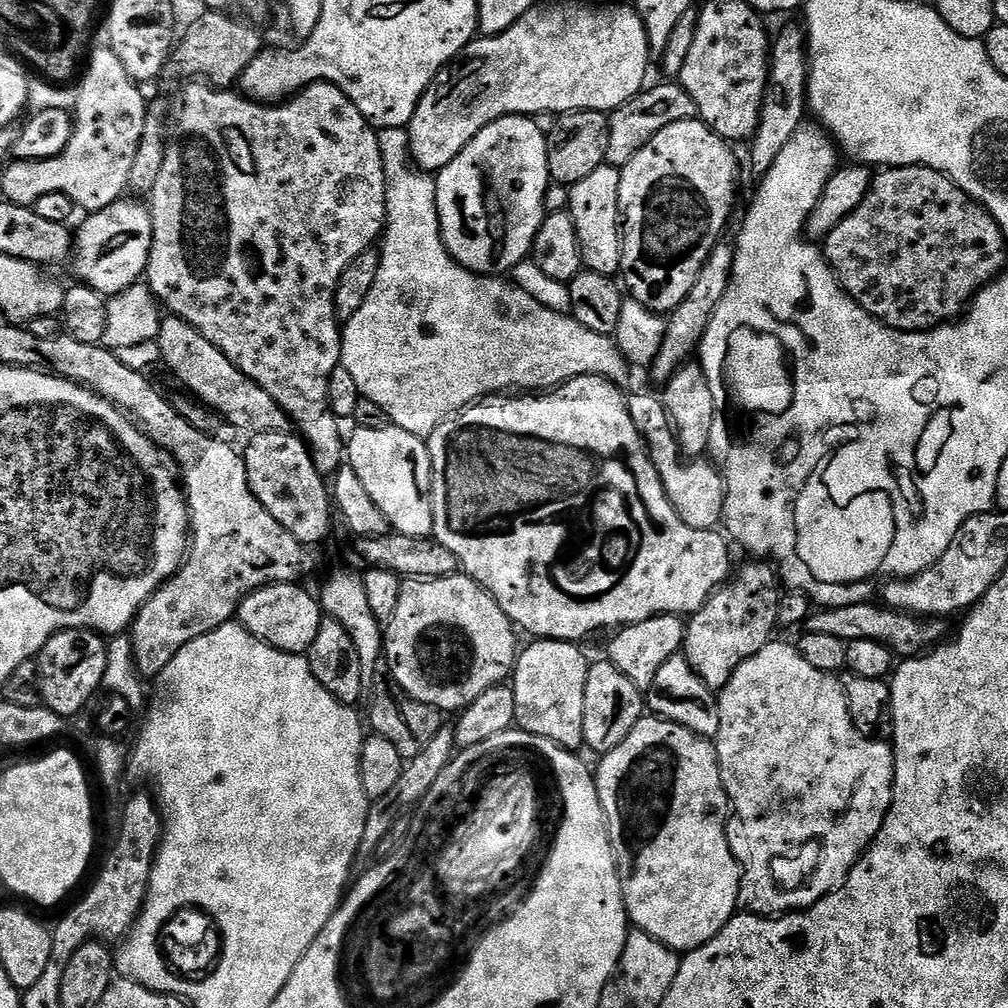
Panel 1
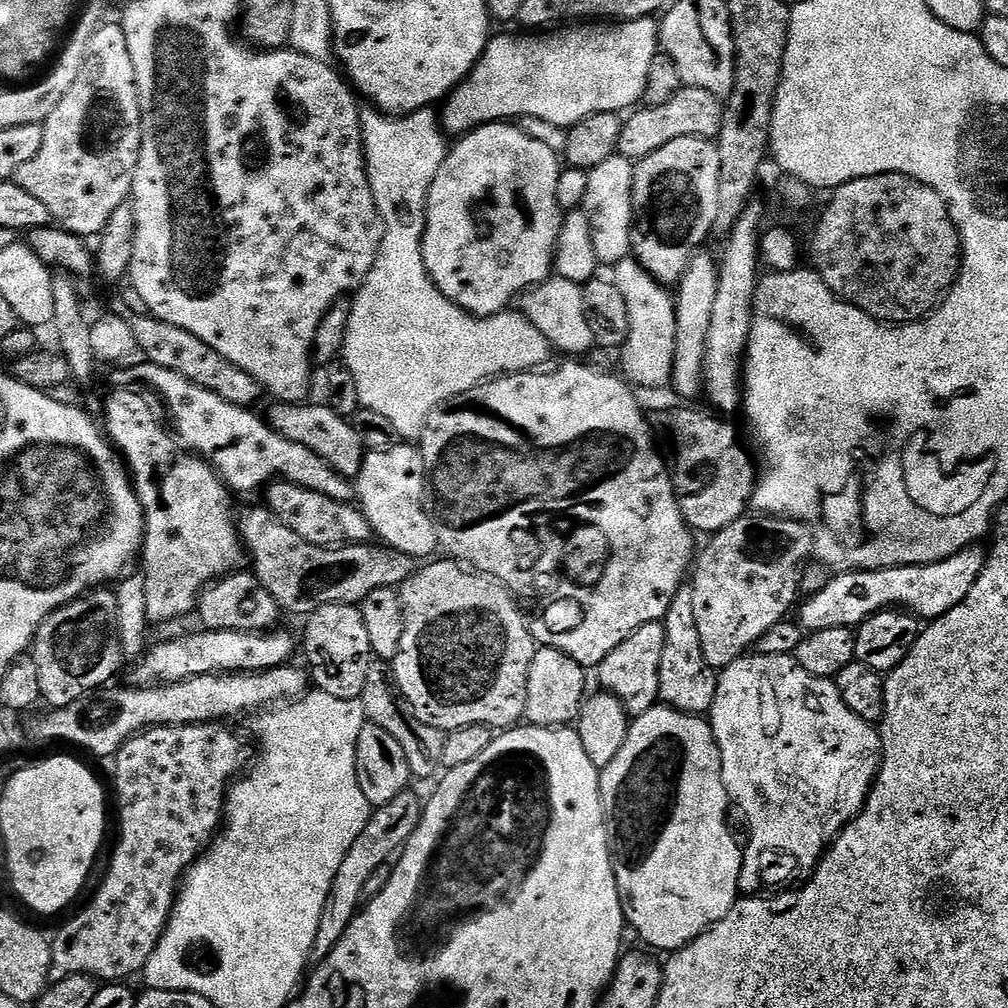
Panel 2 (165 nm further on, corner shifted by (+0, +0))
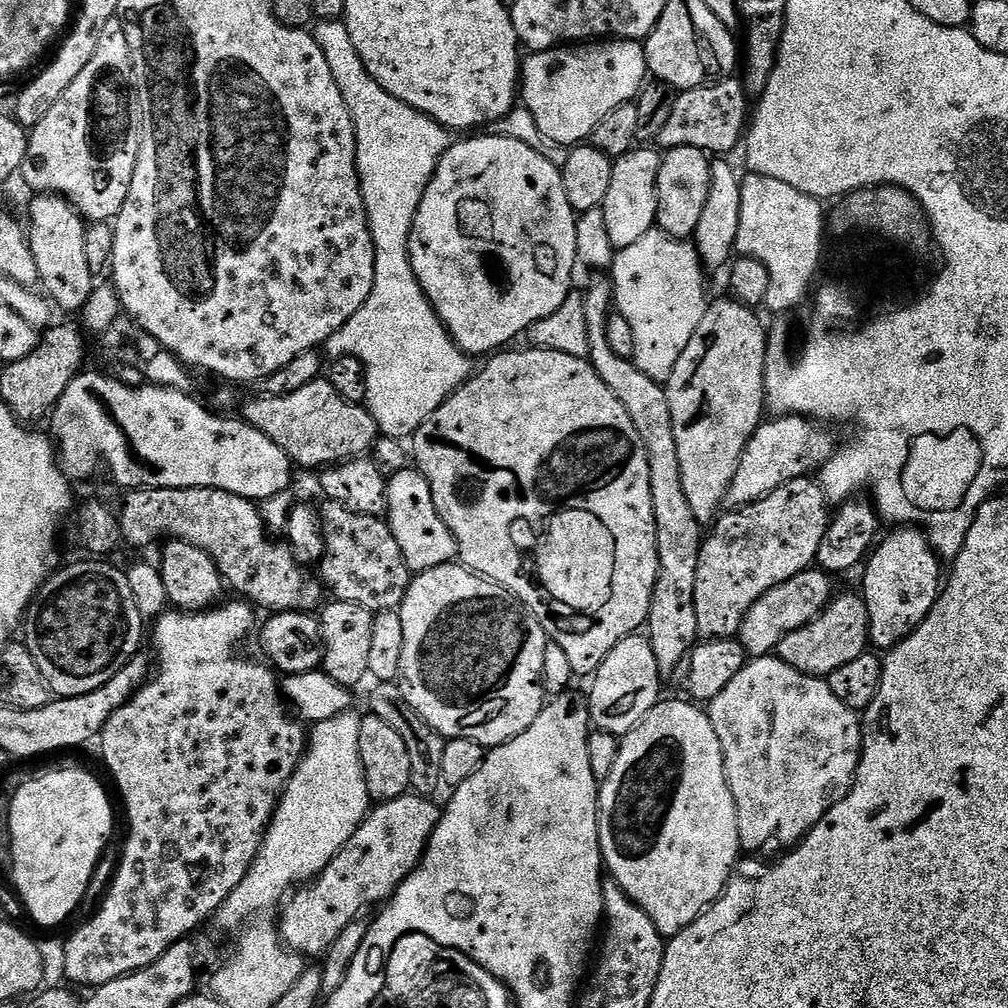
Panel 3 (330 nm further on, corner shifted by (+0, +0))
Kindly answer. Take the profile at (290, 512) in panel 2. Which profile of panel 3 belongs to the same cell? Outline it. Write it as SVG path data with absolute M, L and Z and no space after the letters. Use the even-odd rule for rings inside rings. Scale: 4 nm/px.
M325 499L323 503L318 508L324 532L322 580L331 595L342 602L354 602L354 606L362 606L373 614L399 609L414 574L406 566L406 558L402 558L402 546L398 546L387 519L358 514L342 506L342 502Z

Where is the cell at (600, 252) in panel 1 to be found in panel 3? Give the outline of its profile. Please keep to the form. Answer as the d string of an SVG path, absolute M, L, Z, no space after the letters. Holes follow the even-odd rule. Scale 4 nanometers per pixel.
M637 146L613 159L610 190L606 190L602 207L606 218L606 231L616 250L634 246L634 242L638 242L642 234L657 227L658 170L662 156L655 147L653 148L652 146Z

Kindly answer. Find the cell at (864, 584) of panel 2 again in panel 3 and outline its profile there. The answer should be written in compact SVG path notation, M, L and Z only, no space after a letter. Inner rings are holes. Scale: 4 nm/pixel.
M813 566L766 593L748 611L748 616L740 627L738 639L745 653L753 657L771 656L779 649L782 638L817 620L834 599L832 580L833 577L829 573Z

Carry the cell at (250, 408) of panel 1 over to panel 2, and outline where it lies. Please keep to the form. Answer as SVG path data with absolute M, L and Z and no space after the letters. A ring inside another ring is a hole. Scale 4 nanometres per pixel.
M273 403L272 413L267 413L266 416L268 424L282 438L298 442L298 446L306 446L306 450L314 450L314 454L318 454L318 458L322 458L334 470L338 470L338 474L355 478L362 470L362 462L366 455L362 441L358 438L358 430L354 430L349 417L339 416L327 403L312 403Z

